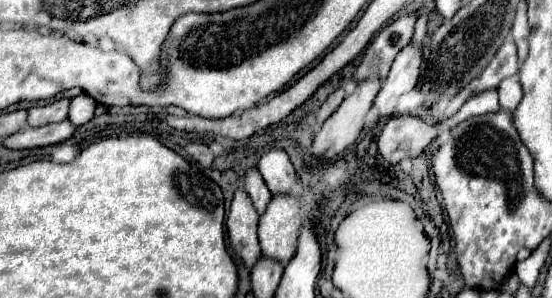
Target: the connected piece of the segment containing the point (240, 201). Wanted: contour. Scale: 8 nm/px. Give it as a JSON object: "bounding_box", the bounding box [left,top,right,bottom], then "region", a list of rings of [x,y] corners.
{"bounding_box":[226,189,260,271],"region":[[[238,189],[234,193],[226,227],[228,227],[230,247],[250,271],[260,257],[260,245],[258,245],[258,235],[256,235],[258,213],[252,207],[252,201],[248,199],[248,193],[244,189]]]}

